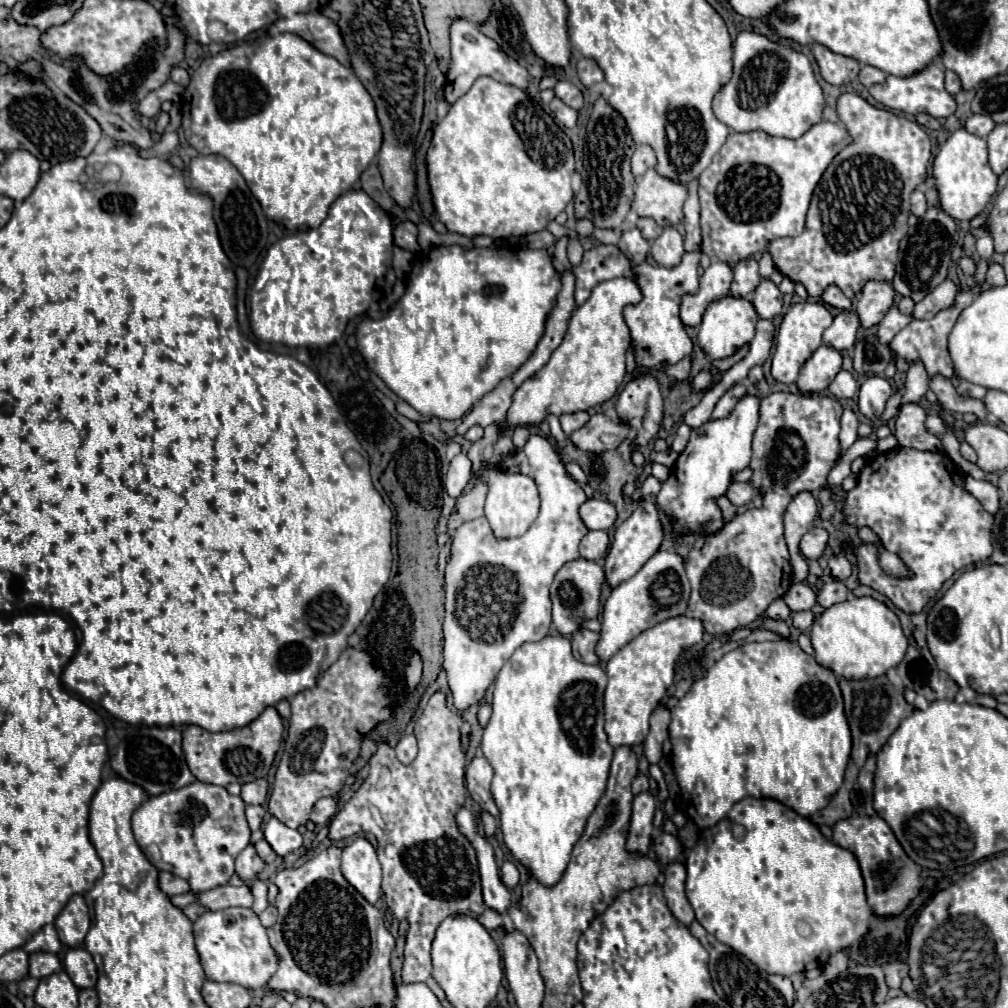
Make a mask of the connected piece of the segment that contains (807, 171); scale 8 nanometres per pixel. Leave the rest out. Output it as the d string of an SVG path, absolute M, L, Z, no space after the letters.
M826 120L796 140L768 136L760 130L730 134L712 164L700 174L700 250L710 260L736 264L762 254L776 238L802 234L814 186L836 152L850 142L842 124Z

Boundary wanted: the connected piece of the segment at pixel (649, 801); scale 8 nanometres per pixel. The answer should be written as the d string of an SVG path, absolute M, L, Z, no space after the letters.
M642 792L642 794L634 796L630 836L628 836L630 852L646 854L646 850L650 846L650 836L654 830L654 812L656 812L656 802L650 792Z

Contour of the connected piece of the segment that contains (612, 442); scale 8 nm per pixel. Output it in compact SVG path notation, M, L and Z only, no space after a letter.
M600 412L592 416L584 428L572 432L570 440L578 450L600 454L618 448L618 444L626 440L628 432L630 428L626 424L620 424L620 420L608 420L608 416Z

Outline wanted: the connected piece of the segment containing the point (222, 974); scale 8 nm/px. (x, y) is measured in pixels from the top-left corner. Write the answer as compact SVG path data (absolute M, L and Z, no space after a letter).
M226 908L220 912L204 912L194 922L196 950L208 980L234 982L244 988L264 988L278 968L278 960L268 942L266 928L260 924L252 908Z

